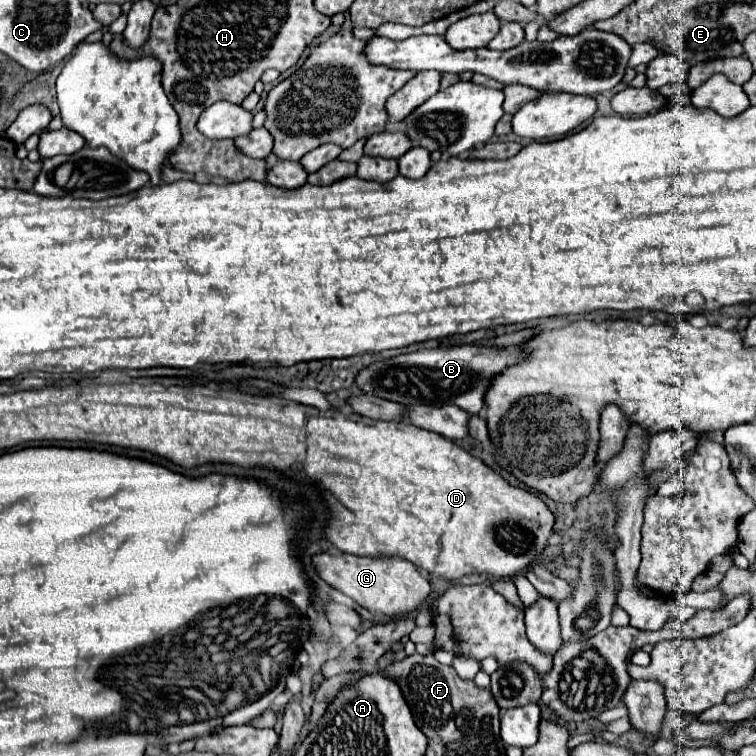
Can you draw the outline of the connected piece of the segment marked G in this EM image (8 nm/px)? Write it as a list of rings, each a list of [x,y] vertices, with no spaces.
[[[318,553],[312,555],[312,565],[330,587],[352,597],[370,613],[384,615],[388,619],[416,611],[430,597],[430,581],[424,579],[410,561],[400,557],[356,557],[348,553]]]

